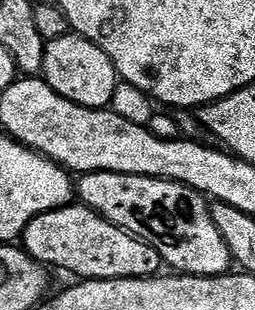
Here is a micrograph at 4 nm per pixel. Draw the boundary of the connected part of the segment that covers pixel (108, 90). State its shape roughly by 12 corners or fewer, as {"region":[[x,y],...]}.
{"region":[[81,35],[44,49],[44,82],[83,107],[107,108],[116,66]]}

